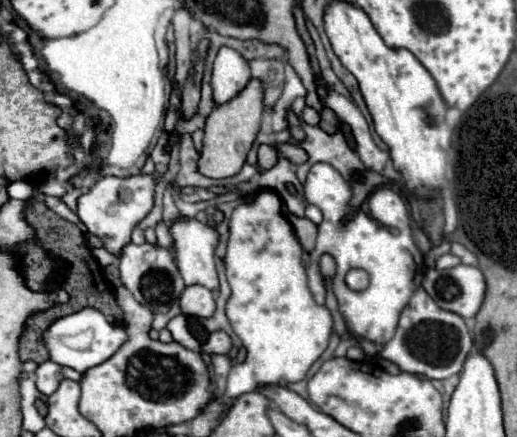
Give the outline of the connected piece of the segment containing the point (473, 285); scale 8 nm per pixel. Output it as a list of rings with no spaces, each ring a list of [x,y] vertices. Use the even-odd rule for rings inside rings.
[[[458,264],[450,270],[426,270],[422,288],[442,310],[470,320],[482,306],[486,282],[480,268]]]

